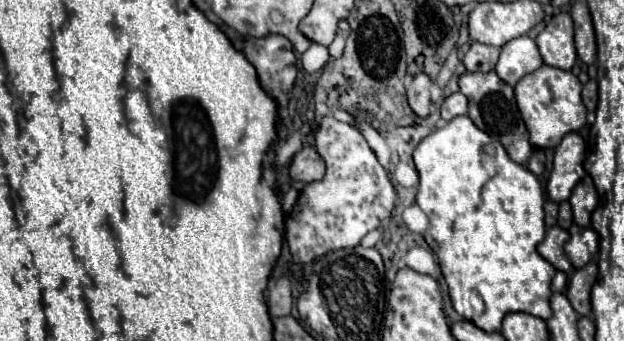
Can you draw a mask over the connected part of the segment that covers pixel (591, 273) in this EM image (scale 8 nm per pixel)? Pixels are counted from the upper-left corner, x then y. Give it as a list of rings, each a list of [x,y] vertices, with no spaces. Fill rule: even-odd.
[[[595,261],[577,269],[569,279],[567,297],[579,315],[591,313],[591,287],[595,281],[597,281],[597,263]]]

